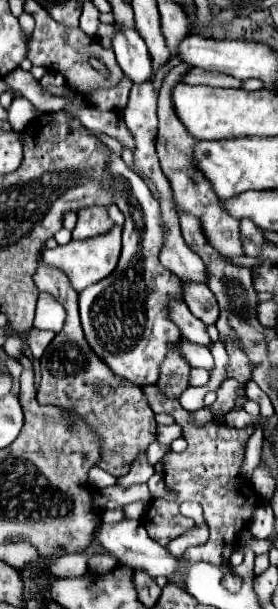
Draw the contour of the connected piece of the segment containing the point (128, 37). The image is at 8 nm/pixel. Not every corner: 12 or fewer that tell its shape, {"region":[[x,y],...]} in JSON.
{"region":[[113,23],[117,63],[133,83],[151,77],[151,57],[135,27]]}

